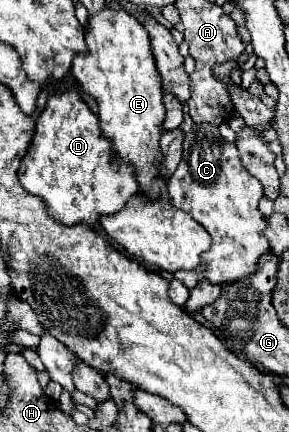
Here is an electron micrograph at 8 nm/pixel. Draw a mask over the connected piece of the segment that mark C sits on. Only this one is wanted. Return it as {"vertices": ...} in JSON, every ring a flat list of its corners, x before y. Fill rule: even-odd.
{"vertices":[[195,124,193,132,187,134,183,140,183,158,177,170,171,174,167,188,169,188,169,202,175,208,191,214,211,236,211,250,203,254,199,270,213,284,225,286,235,280,241,280,245,274,257,270,261,256,271,254,271,246,263,234,267,228,267,218,259,210,259,200,263,198,263,186,257,178,253,178,247,172,247,168,243,168,241,158,237,154,237,146,225,142,219,134,219,128,211,124]]}

